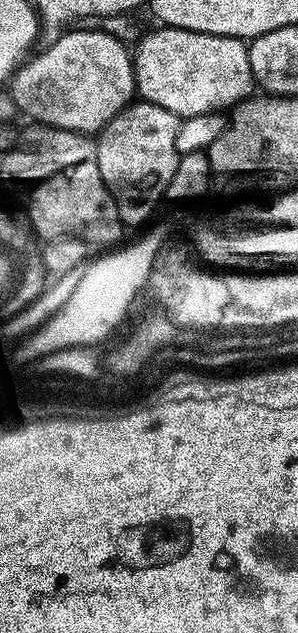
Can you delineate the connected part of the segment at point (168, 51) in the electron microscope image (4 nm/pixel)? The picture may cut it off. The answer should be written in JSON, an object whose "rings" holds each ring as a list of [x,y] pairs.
{"rings":[[[156,27],[156,30],[145,32],[144,36],[134,45],[134,56],[132,66],[136,72],[136,92],[143,100],[148,101],[152,105],[162,107],[166,111],[170,111],[175,117],[181,119],[190,115],[206,115],[206,111],[228,111],[240,104],[253,92],[254,82],[252,80],[252,72],[250,71],[250,55],[248,54],[248,46],[239,37],[223,37],[222,35],[210,35],[209,33],[199,33],[198,31],[186,31],[185,29],[173,29],[171,27]]]}

